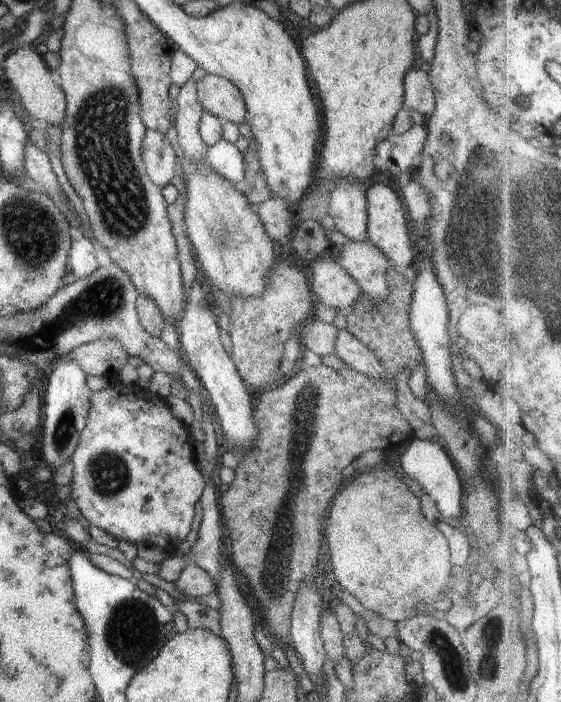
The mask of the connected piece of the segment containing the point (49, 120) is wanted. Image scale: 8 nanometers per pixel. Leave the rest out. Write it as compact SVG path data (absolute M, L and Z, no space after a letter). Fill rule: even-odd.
M17 46L8 51L2 63L3 75L14 92L20 98L20 108L28 112L34 121L46 124L46 126L60 126L65 115L65 94L58 86L56 75L50 72L43 58L37 51L26 46Z

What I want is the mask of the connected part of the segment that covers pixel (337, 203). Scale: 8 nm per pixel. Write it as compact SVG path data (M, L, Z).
M346 180L336 182L336 188L331 190L331 201L329 205L328 215L334 220L334 228L340 234L344 234L349 241L355 243L370 242L367 235L367 198L360 190L361 183L354 180Z

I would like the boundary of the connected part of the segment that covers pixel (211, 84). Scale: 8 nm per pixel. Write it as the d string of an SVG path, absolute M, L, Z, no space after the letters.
M206 73L196 86L198 102L210 114L223 122L246 122L248 113L242 93L229 80Z

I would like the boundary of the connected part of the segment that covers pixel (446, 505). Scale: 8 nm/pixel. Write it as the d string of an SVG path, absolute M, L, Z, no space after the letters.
M412 438L406 444L403 454L398 458L397 466L406 472L406 476L409 476L422 486L436 504L443 516L442 518L459 517L459 520L462 518L463 498L465 496L462 476L438 439Z

